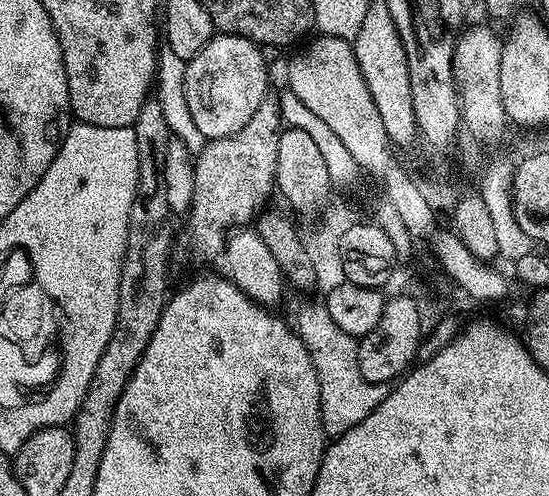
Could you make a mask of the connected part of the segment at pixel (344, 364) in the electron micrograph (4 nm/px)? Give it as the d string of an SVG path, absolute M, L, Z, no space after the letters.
M302 295L294 305L294 321L292 328L308 347L308 355L312 359L312 367L316 367L316 379L320 379L320 411L322 412L322 432L333 439L344 435L360 419L372 415L376 407L380 407L388 392L386 385L368 383L364 375L360 375L358 366L358 341L344 332L336 324L332 315L328 315L325 300L309 301L309 296Z

